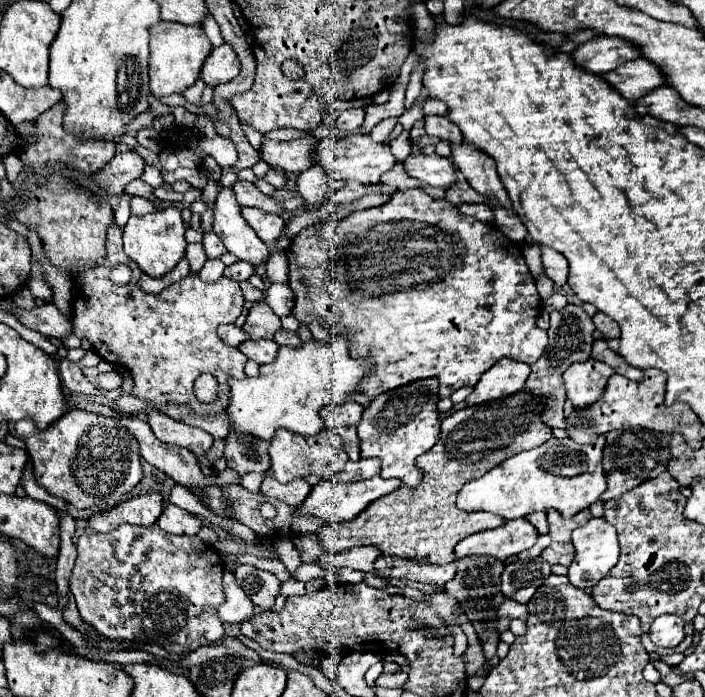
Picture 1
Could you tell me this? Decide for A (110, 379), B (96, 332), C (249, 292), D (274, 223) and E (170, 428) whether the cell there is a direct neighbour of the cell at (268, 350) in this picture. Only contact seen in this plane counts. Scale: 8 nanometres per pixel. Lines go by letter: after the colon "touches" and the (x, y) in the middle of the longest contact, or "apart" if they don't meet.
A: apart
B: touches (242, 353)
C: apart
D: apart
E: apart

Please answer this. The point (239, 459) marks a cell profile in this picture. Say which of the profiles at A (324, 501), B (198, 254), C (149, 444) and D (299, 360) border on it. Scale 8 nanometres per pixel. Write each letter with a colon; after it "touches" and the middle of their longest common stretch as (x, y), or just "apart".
A: apart
B: apart
C: touches (234, 471)
D: touches (248, 436)

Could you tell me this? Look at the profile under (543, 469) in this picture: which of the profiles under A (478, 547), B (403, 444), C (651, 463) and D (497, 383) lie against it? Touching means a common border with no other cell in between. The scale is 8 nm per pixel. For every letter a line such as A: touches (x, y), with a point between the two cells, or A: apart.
A: touches (516, 517)
B: apart
C: touches (602, 466)
D: apart

